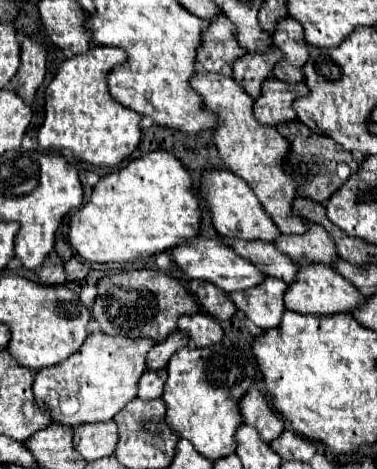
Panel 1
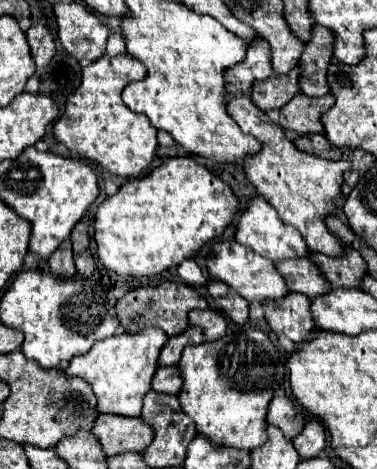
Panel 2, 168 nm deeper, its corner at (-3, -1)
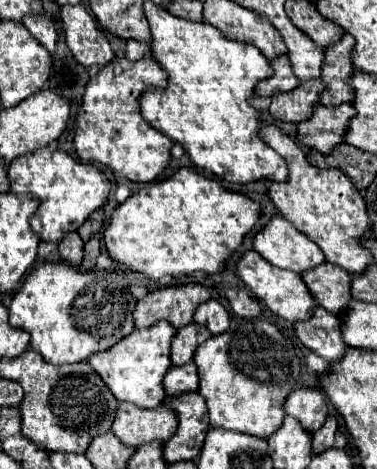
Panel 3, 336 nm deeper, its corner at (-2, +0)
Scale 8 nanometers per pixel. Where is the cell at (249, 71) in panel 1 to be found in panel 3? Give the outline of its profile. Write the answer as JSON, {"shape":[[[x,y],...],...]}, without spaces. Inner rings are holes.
{"shape":[[[315,79],[315,81],[303,81],[291,93],[275,93],[275,97],[271,97],[269,113],[281,121],[293,121],[293,123],[303,121],[311,117],[311,109],[317,103],[319,93],[323,89],[325,83],[321,79]]]}

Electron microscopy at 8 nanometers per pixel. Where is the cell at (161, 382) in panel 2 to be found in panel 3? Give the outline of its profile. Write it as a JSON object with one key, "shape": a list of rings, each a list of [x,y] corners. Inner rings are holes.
{"shape":[[[187,363],[183,367],[171,367],[167,375],[163,377],[163,387],[167,395],[179,395],[187,391],[195,391],[199,387],[199,377],[197,369],[193,363]]]}

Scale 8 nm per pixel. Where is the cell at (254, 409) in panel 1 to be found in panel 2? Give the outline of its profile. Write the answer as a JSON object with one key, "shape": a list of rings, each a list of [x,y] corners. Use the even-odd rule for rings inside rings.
{"shape":[[[278,392],[268,408],[268,424],[278,426],[286,438],[296,438],[306,426],[306,412],[292,398]]]}

